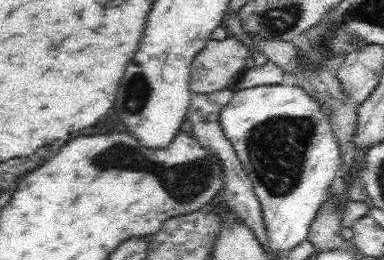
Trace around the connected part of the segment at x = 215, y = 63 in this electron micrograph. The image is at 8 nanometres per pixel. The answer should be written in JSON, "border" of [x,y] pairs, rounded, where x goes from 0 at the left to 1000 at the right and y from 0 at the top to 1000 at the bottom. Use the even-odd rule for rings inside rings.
{"border":[[[602,131],[581,154],[547,150],[500,231],[497,354],[547,362],[602,342],[638,273],[635,246],[654,185],[651,165]]]}

